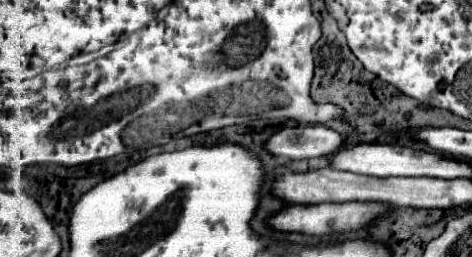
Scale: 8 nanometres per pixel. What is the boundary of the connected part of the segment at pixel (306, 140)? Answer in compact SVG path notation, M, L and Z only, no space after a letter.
M300 125L278 131L266 143L266 149L278 157L316 159L332 157L344 147L344 139L334 129L324 125Z

